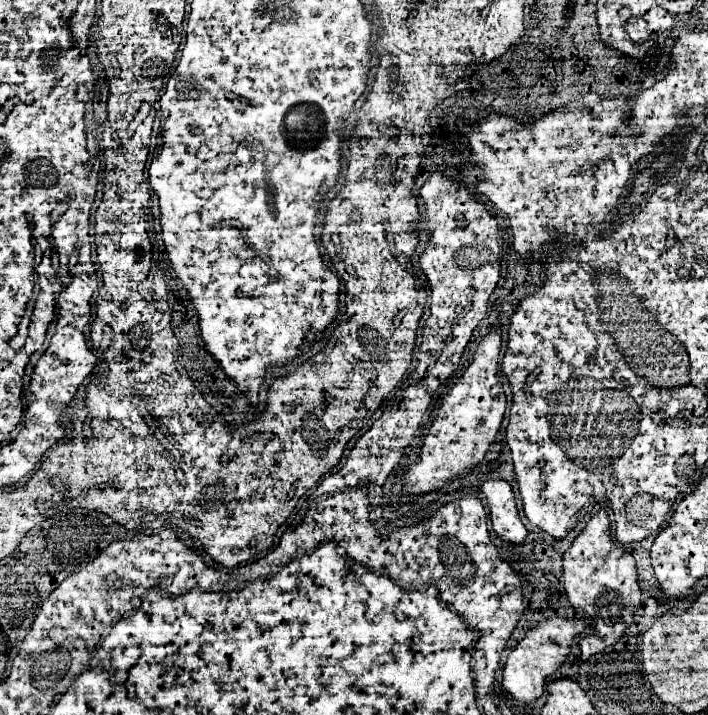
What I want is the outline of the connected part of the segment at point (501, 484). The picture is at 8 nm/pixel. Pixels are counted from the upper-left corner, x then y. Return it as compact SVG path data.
M488 480L482 484L482 492L486 494L494 532L506 542L522 544L528 532L518 518L512 486L506 480Z

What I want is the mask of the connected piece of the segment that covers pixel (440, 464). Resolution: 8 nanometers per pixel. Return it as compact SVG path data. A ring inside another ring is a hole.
M500 328L492 330L478 346L472 364L458 378L452 390L444 396L434 424L424 440L420 460L410 466L404 478L404 494L418 496L444 486L446 480L470 472L484 454L500 430L506 410L506 397L498 380L498 358L500 358Z

